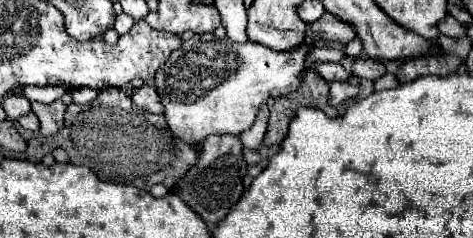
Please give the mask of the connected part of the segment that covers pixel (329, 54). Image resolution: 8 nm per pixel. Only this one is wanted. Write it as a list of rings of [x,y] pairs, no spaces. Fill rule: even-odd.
[[[314,47],[306,59],[306,67],[314,67],[318,61],[332,61],[332,63],[340,63],[344,61],[346,55],[338,49],[332,49],[332,47]]]

